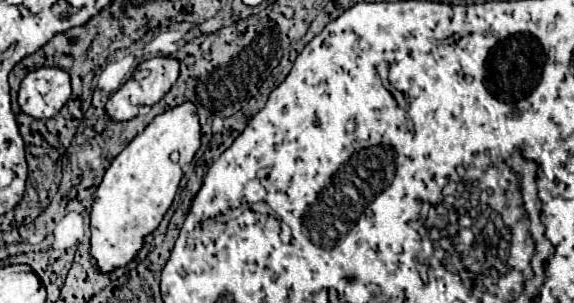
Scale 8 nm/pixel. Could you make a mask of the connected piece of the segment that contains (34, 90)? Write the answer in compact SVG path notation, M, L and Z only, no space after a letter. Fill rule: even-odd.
M41 67L21 81L17 103L23 113L35 119L49 119L59 113L69 95L69 75L57 67Z

